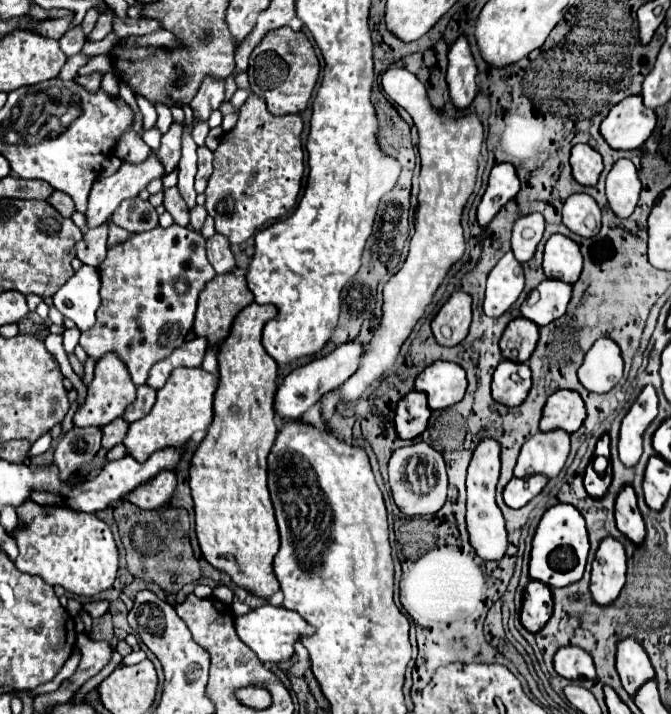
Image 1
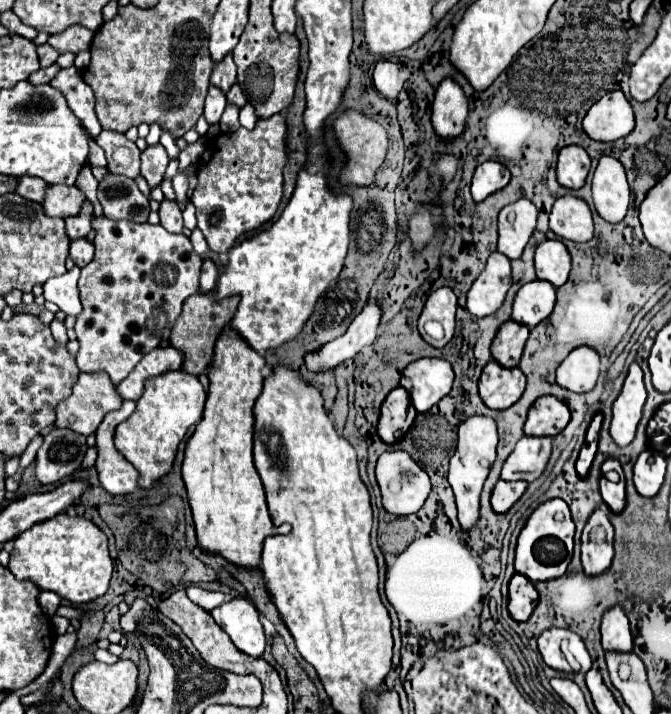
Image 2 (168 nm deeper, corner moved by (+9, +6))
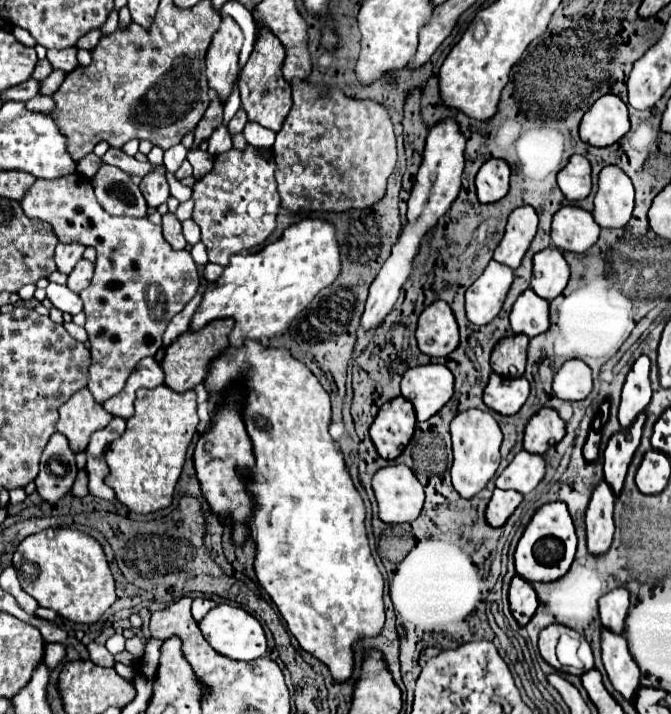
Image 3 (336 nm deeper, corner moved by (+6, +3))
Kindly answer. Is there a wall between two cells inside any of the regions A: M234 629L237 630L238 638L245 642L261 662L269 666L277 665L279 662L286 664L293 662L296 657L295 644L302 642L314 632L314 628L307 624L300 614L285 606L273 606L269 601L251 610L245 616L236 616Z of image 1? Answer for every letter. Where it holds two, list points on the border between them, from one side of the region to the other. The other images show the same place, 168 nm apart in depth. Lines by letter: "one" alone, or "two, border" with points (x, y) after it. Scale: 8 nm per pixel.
A: one

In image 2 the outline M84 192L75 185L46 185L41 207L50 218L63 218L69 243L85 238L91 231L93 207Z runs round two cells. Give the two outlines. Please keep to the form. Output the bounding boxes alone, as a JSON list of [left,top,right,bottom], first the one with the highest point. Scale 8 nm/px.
[[41,184,87,218],[64,201,93,243]]

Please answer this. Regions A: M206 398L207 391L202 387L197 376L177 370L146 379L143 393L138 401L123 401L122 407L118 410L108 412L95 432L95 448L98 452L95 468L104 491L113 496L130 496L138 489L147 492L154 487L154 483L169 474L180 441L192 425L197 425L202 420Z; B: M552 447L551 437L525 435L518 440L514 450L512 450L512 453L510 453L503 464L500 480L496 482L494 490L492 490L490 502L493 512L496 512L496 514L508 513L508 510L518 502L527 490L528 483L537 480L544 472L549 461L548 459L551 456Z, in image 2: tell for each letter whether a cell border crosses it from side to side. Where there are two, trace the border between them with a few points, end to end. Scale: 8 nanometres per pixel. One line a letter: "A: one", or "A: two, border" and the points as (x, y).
A: two, border (136, 402), (133, 411), (115, 428), (112, 440), (114, 447), (137, 471), (138, 488)
B: two, border (500, 479), (522, 480), (527, 483)

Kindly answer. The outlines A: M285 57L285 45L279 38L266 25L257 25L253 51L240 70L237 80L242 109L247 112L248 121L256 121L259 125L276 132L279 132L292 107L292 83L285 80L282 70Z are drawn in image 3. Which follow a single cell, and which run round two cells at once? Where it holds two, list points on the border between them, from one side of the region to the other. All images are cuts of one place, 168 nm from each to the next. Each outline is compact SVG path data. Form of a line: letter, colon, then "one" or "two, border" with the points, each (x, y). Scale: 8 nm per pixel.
A: one

